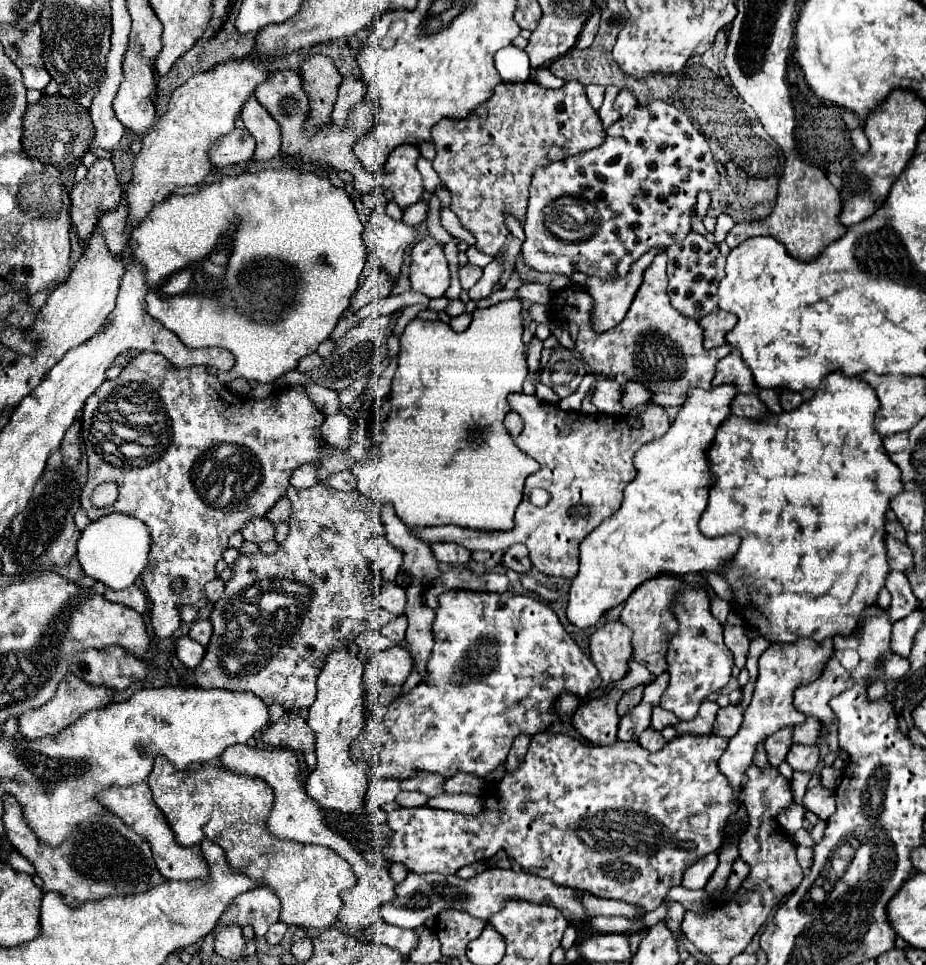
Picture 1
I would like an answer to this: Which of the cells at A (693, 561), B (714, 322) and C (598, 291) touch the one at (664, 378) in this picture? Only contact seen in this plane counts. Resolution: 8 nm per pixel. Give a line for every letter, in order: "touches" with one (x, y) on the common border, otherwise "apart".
A: touches (691, 388)
B: touches (702, 339)
C: touches (629, 306)

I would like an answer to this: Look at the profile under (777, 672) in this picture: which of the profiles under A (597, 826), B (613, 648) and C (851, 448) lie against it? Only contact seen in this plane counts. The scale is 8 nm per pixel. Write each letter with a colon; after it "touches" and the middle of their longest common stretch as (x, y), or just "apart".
A: touches (725, 776)
B: apart
C: touches (800, 639)

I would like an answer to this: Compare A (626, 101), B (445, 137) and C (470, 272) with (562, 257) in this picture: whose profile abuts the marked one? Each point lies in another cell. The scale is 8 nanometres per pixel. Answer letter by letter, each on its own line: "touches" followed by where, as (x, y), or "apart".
A: touches (630, 111)
B: touches (552, 163)
C: apart

